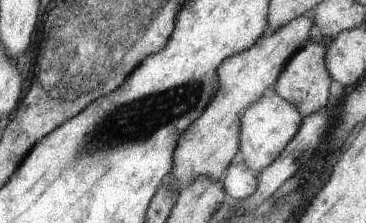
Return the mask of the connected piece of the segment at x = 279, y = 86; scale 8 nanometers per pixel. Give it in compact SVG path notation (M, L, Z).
M308 43L306 47L299 49L284 66L278 81L274 83L270 92L280 94L284 99L295 104L304 115L315 114L326 109L330 101L330 79L331 72L327 70L326 64L327 47L321 43Z

